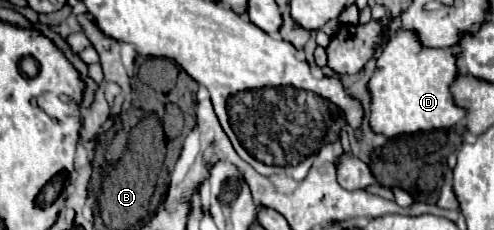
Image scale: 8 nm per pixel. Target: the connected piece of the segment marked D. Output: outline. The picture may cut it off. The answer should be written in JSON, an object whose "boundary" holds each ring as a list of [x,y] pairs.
{"boundary":[[[403,28],[385,46],[377,60],[377,70],[369,80],[371,88],[371,126],[387,138],[423,130],[451,128],[465,118],[465,108],[453,104],[451,84],[459,76],[457,56],[449,48],[421,48],[417,32]]]}

